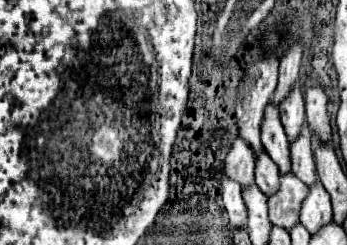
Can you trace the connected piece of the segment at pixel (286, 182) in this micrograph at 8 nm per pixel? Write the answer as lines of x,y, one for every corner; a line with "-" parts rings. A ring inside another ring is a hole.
292,171
280,175
278,191
268,195
268,215
274,225
282,225
290,229
294,221
298,221
298,205
302,197
306,197
308,185
302,183

